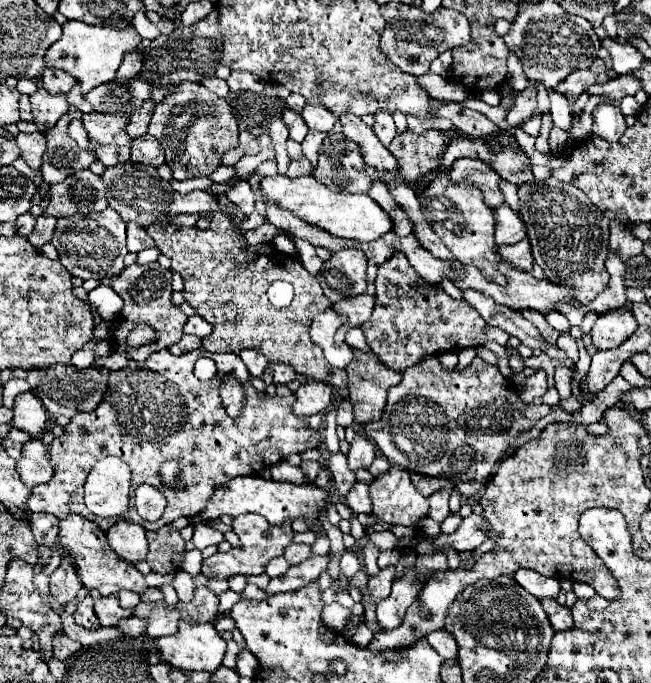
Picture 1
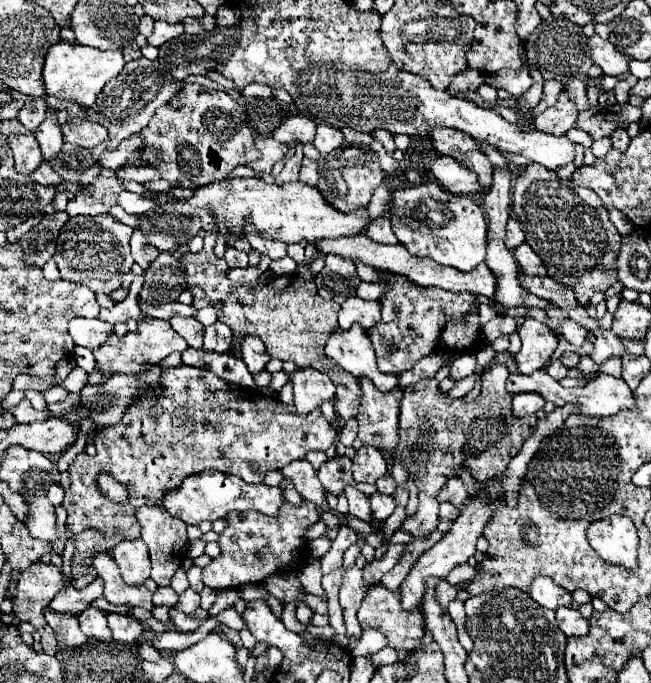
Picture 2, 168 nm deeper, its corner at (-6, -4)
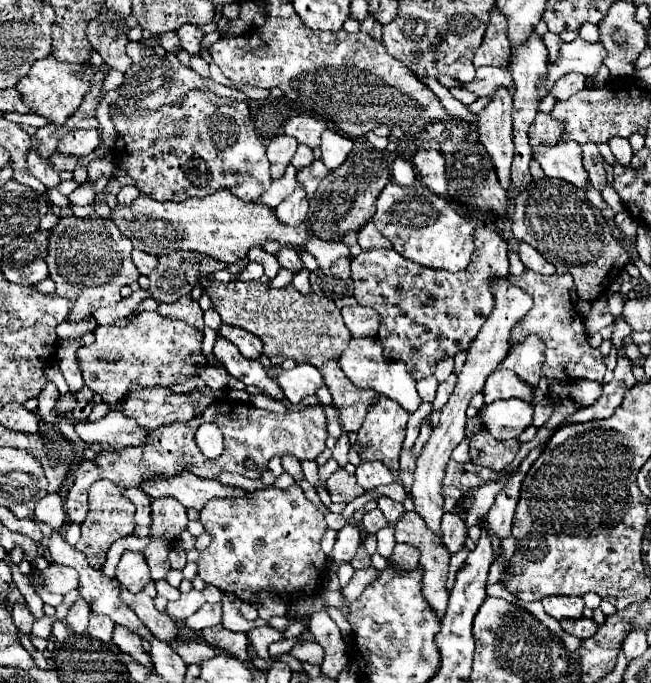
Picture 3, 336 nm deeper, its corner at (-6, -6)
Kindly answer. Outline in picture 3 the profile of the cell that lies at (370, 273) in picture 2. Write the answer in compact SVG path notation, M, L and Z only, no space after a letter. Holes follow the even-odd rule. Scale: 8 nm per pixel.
M314 234L311 235L306 250L316 258L320 268L329 268L335 260L349 255L349 249L344 243L325 242Z

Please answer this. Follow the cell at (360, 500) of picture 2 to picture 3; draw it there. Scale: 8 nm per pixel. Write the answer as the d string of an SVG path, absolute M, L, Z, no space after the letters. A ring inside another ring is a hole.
M371 510L371 512L367 512L367 514L363 516L363 524L365 524L365 530L367 530L369 534L375 534L377 530L389 526L389 522L383 518L383 514L381 514L379 510Z

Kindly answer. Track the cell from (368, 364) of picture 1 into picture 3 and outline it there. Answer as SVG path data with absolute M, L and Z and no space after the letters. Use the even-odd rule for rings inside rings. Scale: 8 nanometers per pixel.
M377 398L359 430L357 454L361 460L379 460L389 470L399 470L399 452L405 440L409 414L389 398Z

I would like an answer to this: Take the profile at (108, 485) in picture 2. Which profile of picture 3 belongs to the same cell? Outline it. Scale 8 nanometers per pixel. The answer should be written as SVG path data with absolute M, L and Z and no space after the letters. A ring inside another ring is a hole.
M107 480L95 482L89 490L89 514L81 524L81 538L75 544L75 548L87 556L87 560L91 562L93 568L97 568L97 570L103 568L105 556L107 556L107 550L111 548L111 544L123 536L133 534L133 528L135 528L133 514L135 514L135 506L131 502L127 502L127 498L123 498L123 494L119 494L119 488L113 482L107 482Z

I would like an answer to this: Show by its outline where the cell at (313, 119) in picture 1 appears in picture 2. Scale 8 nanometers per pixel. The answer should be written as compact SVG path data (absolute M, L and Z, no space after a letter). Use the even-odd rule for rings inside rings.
M319 124L317 126L317 134L315 134L315 140L313 140L313 146L319 150L319 152L331 152L335 148L339 148L343 144L343 134L341 130L329 126L329 124Z

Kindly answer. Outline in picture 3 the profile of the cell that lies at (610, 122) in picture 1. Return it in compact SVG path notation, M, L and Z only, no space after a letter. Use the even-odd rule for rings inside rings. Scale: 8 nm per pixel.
M615 136L615 138L611 138L609 146L611 146L611 150L613 150L617 162L619 162L621 166L629 166L631 156L633 156L633 150L631 150L631 146L629 146L629 140Z

